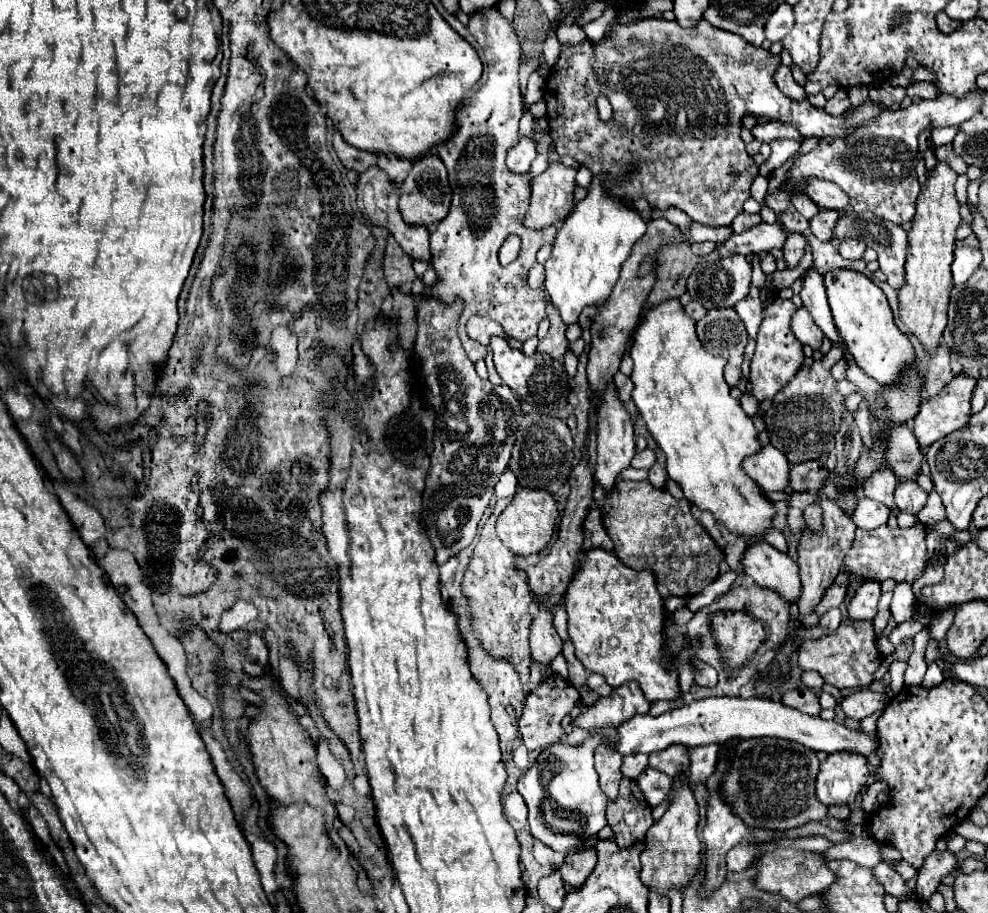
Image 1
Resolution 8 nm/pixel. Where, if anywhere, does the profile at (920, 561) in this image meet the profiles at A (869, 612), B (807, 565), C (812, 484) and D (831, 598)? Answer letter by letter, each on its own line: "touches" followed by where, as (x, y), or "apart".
A: touches (871, 577)
B: touches (848, 550)
C: apart
D: touches (846, 573)

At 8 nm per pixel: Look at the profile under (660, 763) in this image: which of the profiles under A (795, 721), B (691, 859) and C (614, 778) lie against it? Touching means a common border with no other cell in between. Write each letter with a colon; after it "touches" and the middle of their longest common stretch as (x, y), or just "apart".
A: touches (668, 746)
B: touches (679, 773)
C: apart

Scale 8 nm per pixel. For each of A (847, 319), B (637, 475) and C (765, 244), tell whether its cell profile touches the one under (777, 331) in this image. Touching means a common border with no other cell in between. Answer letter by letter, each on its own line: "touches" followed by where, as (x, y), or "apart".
A: apart
B: apart
C: apart

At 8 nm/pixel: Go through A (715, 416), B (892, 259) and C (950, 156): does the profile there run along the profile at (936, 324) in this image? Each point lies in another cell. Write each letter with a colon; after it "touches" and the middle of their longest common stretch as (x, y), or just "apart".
A: apart
B: touches (904, 262)
C: touches (949, 165)

